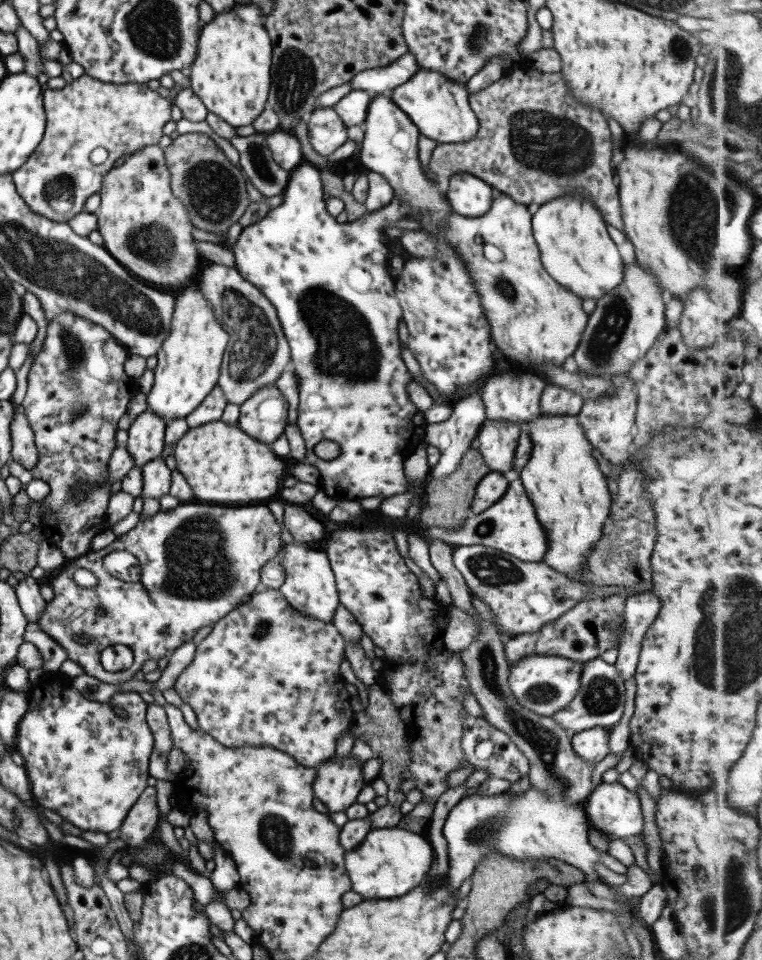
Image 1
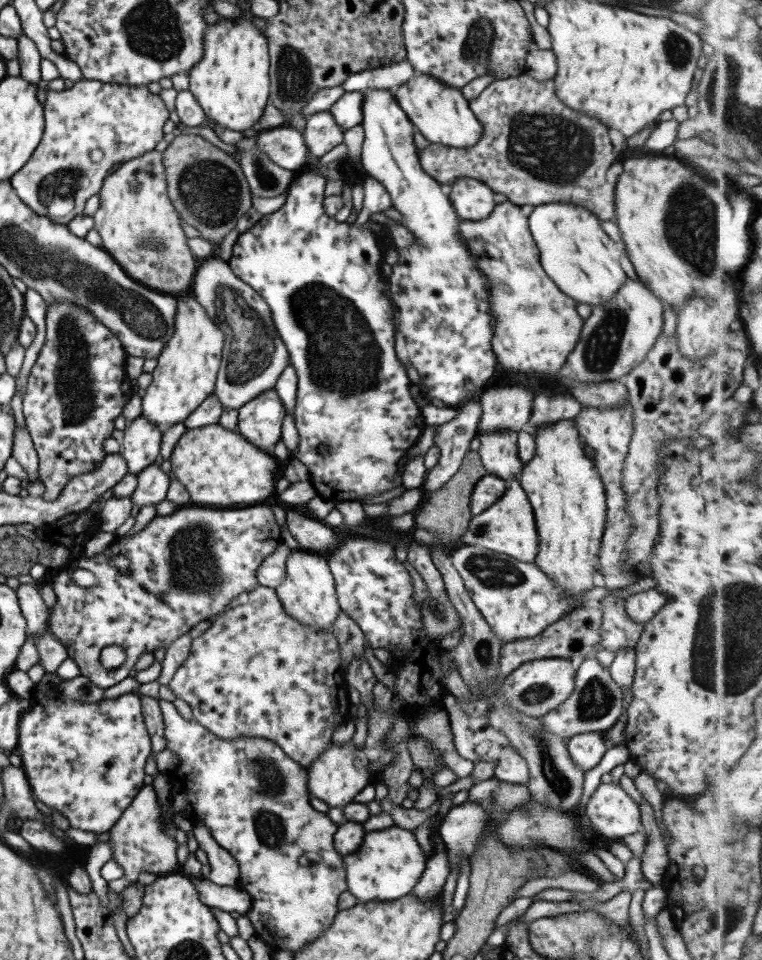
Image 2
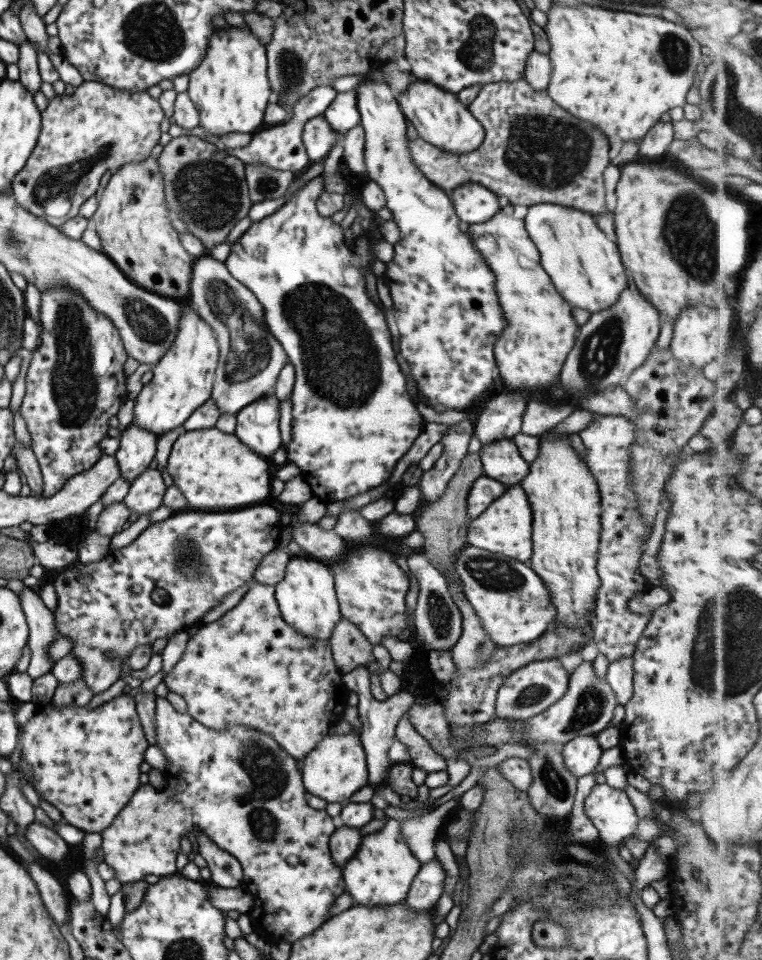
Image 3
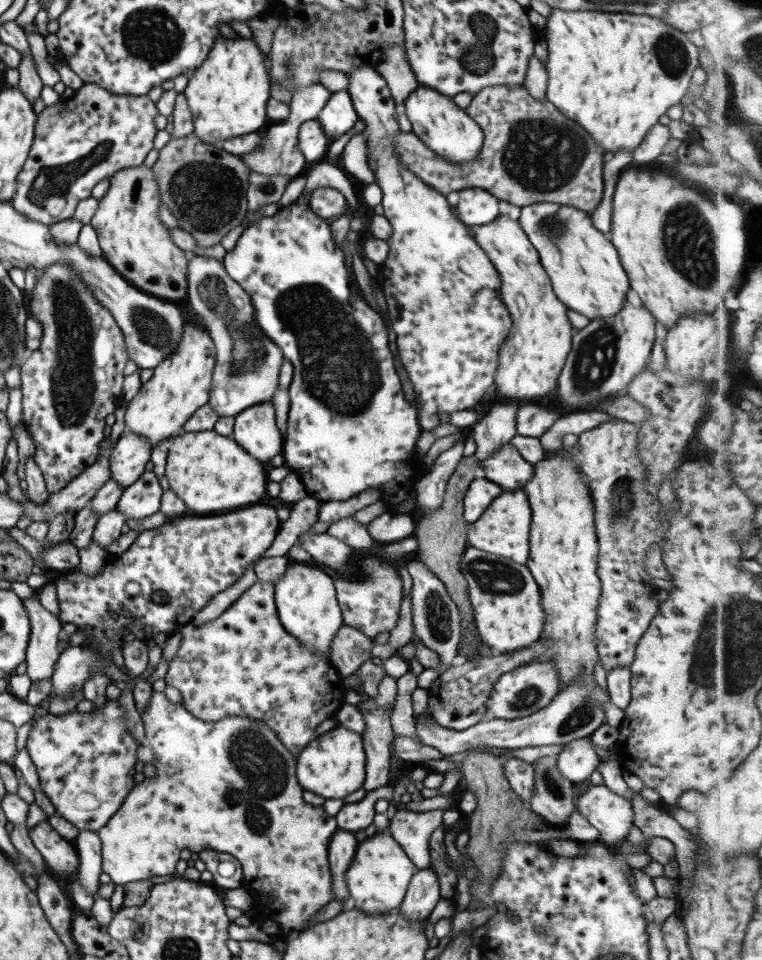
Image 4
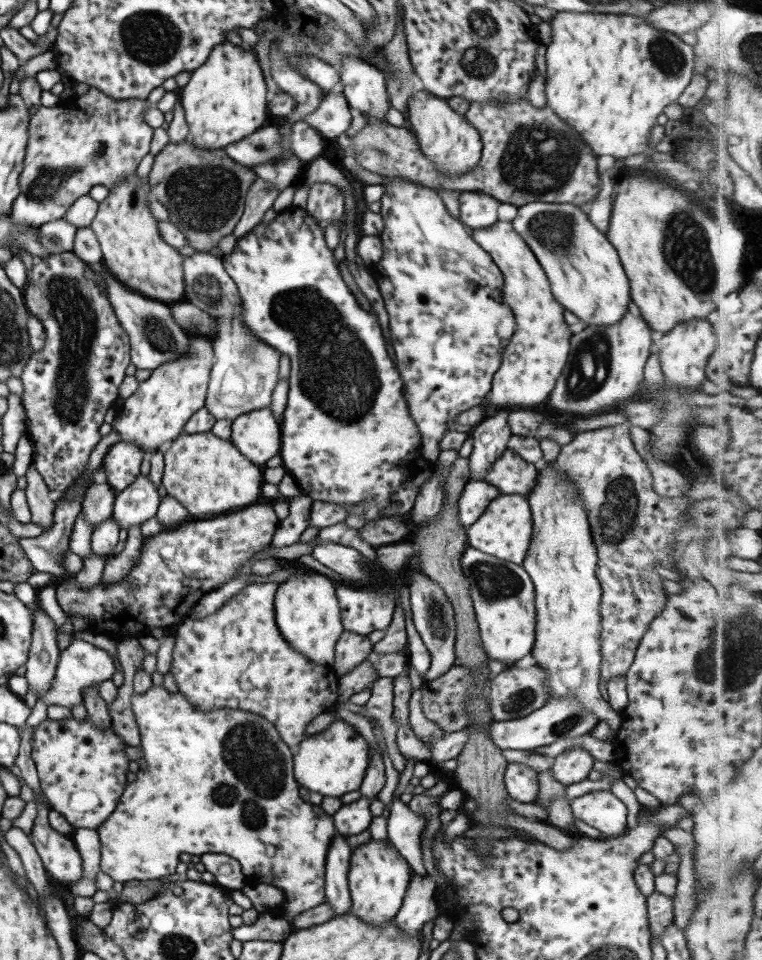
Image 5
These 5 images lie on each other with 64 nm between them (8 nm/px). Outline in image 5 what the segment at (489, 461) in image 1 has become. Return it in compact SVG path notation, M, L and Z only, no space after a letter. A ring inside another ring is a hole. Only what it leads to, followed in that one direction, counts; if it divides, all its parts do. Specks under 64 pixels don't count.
M503 450L501 456L491 464L483 480L497 488L501 494L529 494L538 471L533 464L521 460L512 450Z

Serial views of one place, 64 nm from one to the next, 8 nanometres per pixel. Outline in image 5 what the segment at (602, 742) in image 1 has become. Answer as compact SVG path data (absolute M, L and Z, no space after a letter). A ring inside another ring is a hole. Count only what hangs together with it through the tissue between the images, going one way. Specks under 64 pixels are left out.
M569 748L552 758L550 768L552 778L563 787L577 784L587 779L594 758L581 748Z

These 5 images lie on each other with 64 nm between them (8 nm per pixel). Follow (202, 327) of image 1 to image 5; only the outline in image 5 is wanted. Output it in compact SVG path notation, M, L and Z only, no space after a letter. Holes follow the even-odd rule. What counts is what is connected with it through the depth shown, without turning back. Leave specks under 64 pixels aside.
M187 334L187 341L189 341L189 344L187 344L187 350L185 350L183 356L179 356L177 360L169 360L169 362L154 368L143 382L138 383L135 392L125 398L123 404L116 410L110 425L112 430L115 430L118 441L134 445L138 450L145 453L159 451L163 442L173 441L177 435L181 434L187 419L204 406L205 391L214 360L212 344L205 336L193 336L193 334Z

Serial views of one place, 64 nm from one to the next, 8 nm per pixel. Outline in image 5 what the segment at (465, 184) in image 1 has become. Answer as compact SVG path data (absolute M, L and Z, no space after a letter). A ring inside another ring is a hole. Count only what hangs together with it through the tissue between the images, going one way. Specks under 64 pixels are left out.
M459 192L459 221L470 229L488 228L497 221L497 208L500 203L491 196L475 192Z

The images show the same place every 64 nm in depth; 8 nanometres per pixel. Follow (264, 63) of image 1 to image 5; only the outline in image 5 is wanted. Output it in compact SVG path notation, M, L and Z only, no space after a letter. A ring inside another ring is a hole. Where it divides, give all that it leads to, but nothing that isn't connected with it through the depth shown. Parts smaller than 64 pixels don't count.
M229 42L211 48L207 60L190 72L188 82L177 90L187 122L187 139L197 148L221 150L263 127L268 112L265 82L251 47Z

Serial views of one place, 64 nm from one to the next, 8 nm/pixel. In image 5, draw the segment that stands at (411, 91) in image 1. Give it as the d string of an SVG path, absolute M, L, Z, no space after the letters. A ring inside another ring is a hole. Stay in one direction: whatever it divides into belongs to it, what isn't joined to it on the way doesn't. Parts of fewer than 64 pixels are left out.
M425 90L412 94L406 104L408 120L423 156L445 179L455 179L470 172L478 163L482 149L472 121L449 108L447 99L437 98Z

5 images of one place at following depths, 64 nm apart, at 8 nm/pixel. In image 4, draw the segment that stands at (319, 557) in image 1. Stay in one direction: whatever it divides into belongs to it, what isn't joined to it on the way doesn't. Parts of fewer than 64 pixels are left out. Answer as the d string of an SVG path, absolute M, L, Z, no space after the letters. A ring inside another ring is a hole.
M295 562L287 564L283 576L273 583L277 618L285 632L299 640L298 644L312 654L329 660L331 640L342 624L341 609L331 577L317 564Z

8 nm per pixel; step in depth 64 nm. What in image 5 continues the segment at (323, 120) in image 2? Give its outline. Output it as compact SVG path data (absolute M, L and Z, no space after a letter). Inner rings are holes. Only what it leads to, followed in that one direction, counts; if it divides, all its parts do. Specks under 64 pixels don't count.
M301 120L289 129L289 148L306 165L320 156L324 139L311 124Z

